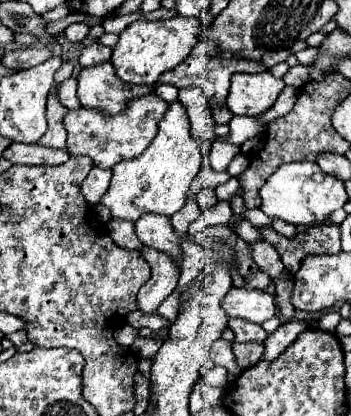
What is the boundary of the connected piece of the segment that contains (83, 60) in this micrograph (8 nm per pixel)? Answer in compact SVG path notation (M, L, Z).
M92 42L92 46L84 46L84 50L80 52L80 66L90 68L96 64L104 64L110 60L110 54L112 54L112 48Z

